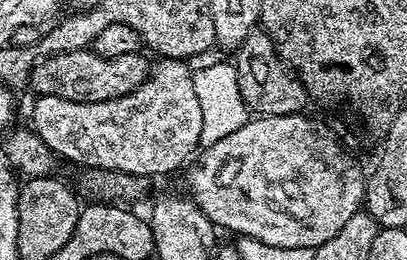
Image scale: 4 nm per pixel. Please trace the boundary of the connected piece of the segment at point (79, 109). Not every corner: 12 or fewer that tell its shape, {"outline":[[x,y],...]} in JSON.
{"outline":[[161,57],[127,97],[50,95],[32,130],[85,169],[154,177],[202,146],[194,68]]}

